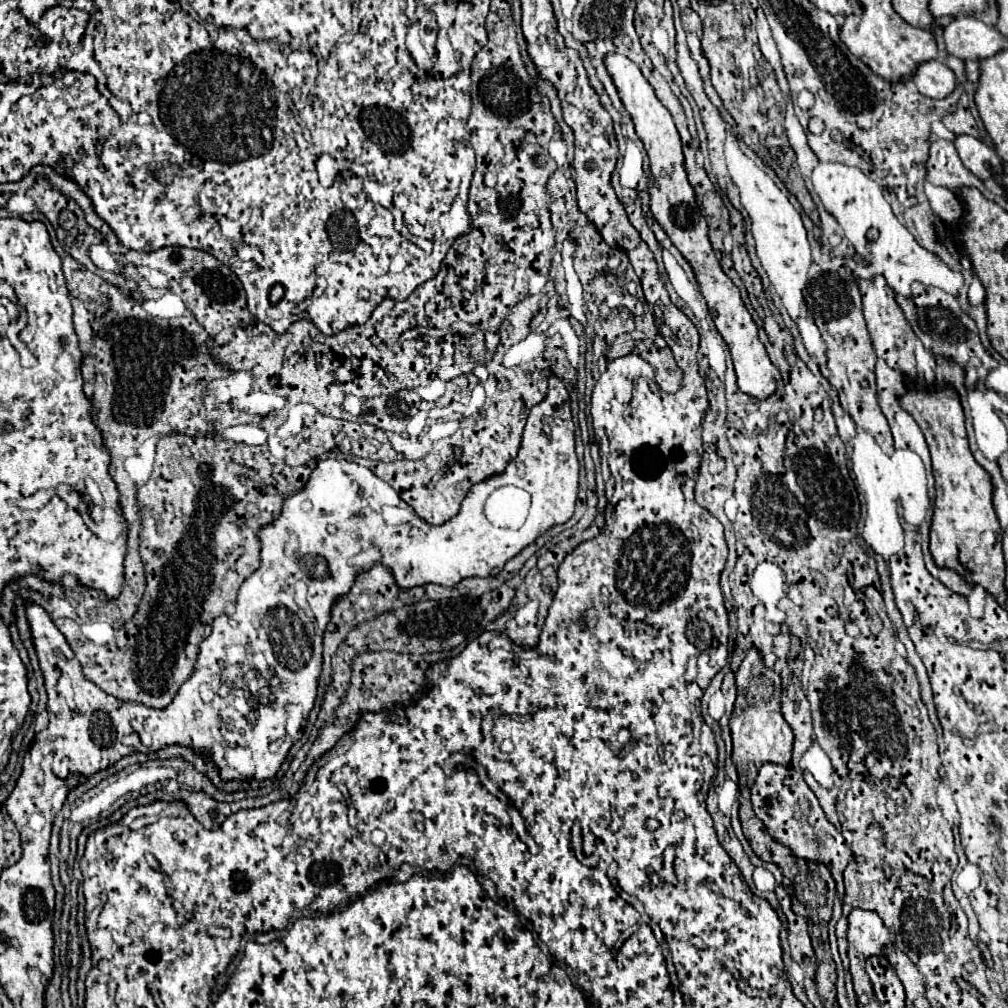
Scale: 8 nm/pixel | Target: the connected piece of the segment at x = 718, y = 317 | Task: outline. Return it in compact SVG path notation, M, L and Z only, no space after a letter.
M612 53L606 57L606 67L608 73L612 75L612 81L620 93L620 99L630 113L636 133L642 139L648 157L650 157L650 209L654 219L660 223L660 227L668 233L672 243L678 247L678 251L686 257L686 261L692 265L696 273L696 281L700 285L700 291L708 303L710 315L714 319L716 329L724 337L724 341L730 347L736 377L738 377L738 387L742 393L756 397L756 399L768 399L770 395L776 393L784 385L780 371L772 365L762 341L758 339L758 327L754 319L750 317L748 309L744 307L744 301L740 297L740 289L732 283L732 279L722 271L714 249L708 239L708 223L700 215L698 205L696 205L696 195L694 187L690 185L686 177L686 167L684 167L684 153L682 153L682 143L678 129L674 125L674 119L670 111L660 103L656 97L652 85L646 81L642 71L624 55Z

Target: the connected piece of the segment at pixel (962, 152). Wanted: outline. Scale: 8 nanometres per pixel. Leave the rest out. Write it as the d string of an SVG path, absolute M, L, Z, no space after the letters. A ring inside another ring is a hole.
M958 135L954 145L964 167L970 173L974 173L978 179L986 181L1002 171L1000 157L994 153L994 149L990 149L980 139L974 139L970 135Z

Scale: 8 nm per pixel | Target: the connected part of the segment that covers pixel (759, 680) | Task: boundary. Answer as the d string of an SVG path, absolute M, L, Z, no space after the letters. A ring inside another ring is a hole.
M752 647L744 657L736 673L736 685L738 685L738 699L730 717L734 749L746 751L746 757L754 761L790 763L794 733L792 727L784 721L780 711L780 697L782 697L780 675L764 665L758 649Z

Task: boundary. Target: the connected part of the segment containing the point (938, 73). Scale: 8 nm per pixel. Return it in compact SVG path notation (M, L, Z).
M940 61L920 63L912 81L920 93L932 99L944 99L956 89L956 75Z

